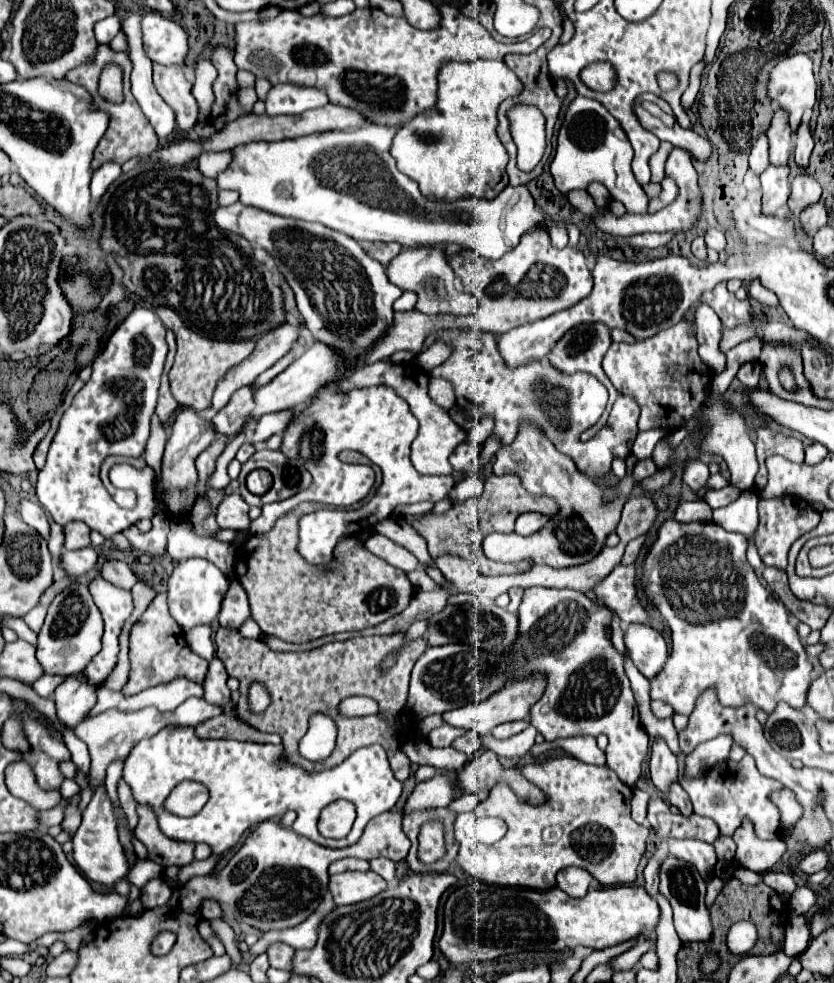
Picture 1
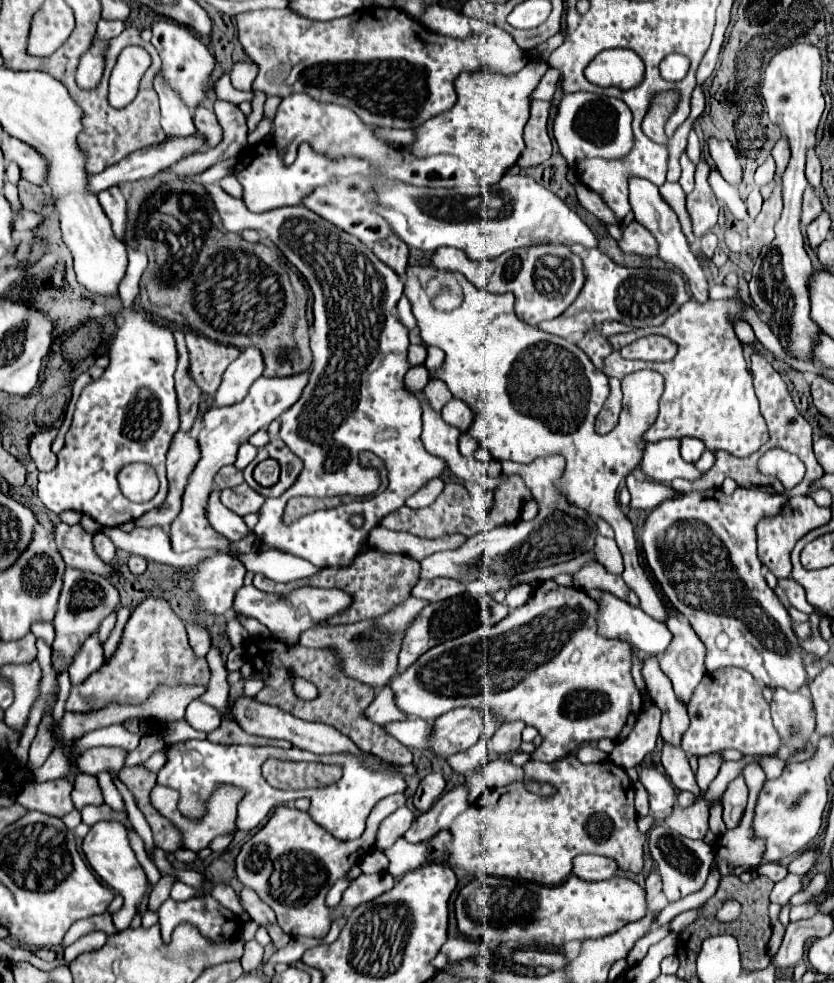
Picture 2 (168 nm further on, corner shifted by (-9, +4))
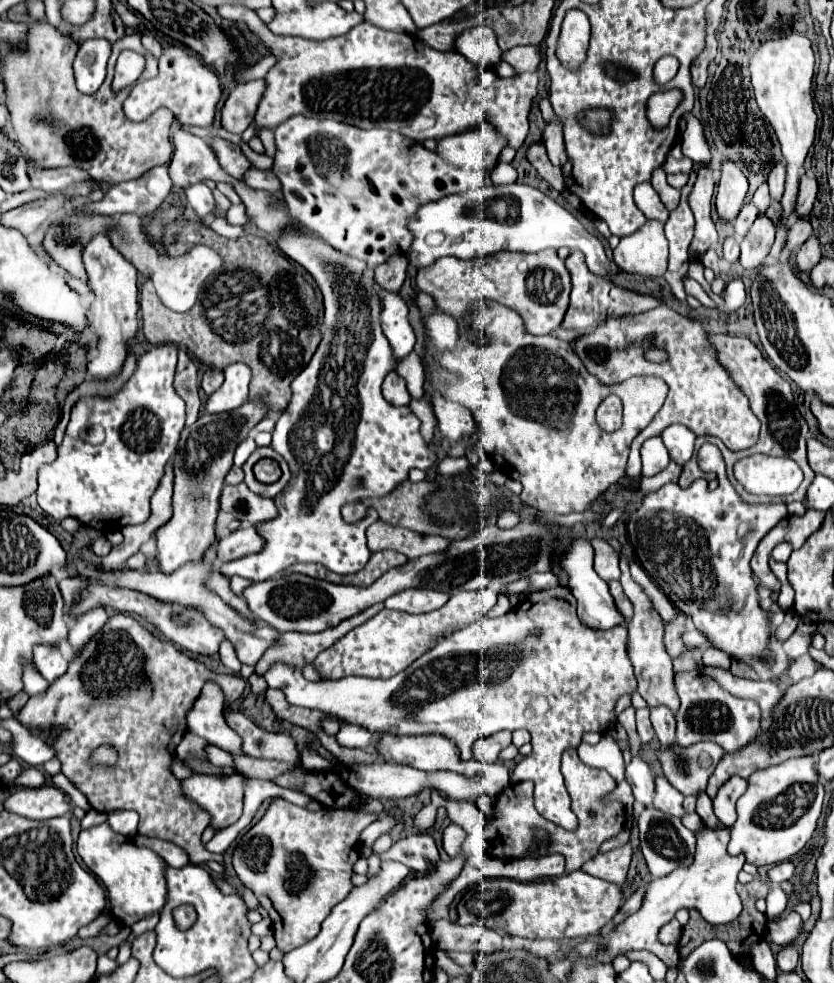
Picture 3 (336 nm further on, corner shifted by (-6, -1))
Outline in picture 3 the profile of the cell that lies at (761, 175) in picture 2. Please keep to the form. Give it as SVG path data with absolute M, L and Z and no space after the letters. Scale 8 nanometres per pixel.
M764 183L764 185L760 185L758 189L756 189L756 193L754 193L754 205L760 209L760 213L764 213L766 211L766 207L770 205L770 193L768 193L768 185Z

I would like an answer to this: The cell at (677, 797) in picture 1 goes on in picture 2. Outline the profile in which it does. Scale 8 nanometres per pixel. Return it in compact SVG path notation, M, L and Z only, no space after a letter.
M663 744L663 756L661 756L661 762L663 762L663 768L667 770L671 782L679 788L679 790L689 790L693 794L699 792L697 788L697 782L695 782L695 776L689 768L689 758L687 754L679 748L679 746L673 746L673 744Z

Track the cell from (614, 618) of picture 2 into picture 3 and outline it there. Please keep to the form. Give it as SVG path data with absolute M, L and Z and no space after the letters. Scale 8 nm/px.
M576 539L568 547L568 551L562 559L562 567L570 575L570 591L578 601L578 617L590 629L606 631L606 629L612 629L612 627L618 627L618 625L626 625L626 619L618 611L618 607L614 605L614 599L608 591L608 583L604 579L600 579L598 573L594 571L592 557L594 557L594 553L592 553L590 541L588 539Z

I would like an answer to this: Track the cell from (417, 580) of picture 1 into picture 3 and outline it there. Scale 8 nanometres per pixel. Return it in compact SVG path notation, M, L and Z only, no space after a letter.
M406 589L402 593L396 593L394 597L388 597L384 601L384 607L406 613L430 613L446 605L448 599L450 595L438 593L434 589Z

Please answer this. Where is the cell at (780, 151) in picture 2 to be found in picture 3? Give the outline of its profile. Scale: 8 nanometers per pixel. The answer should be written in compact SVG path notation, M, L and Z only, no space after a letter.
M776 163L768 175L768 185L770 185L770 195L772 199L780 199L782 193L784 193L784 165L782 163Z

